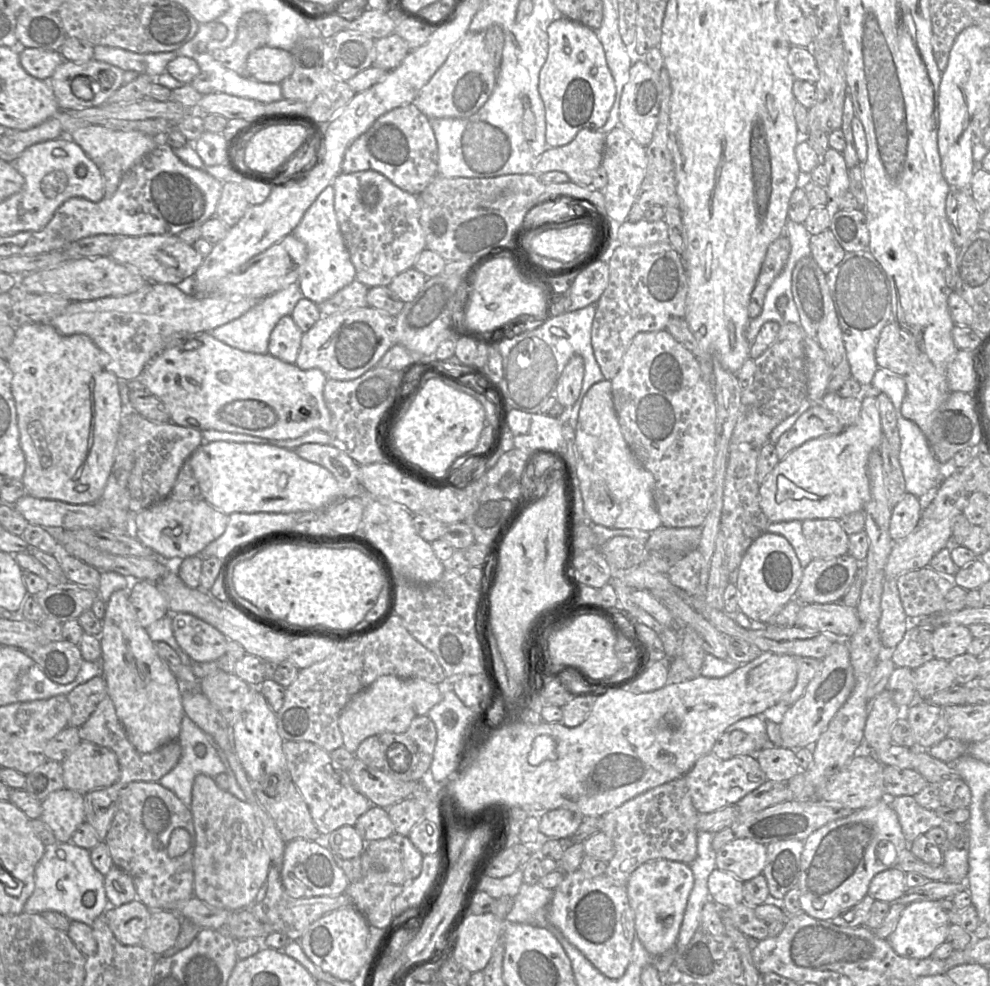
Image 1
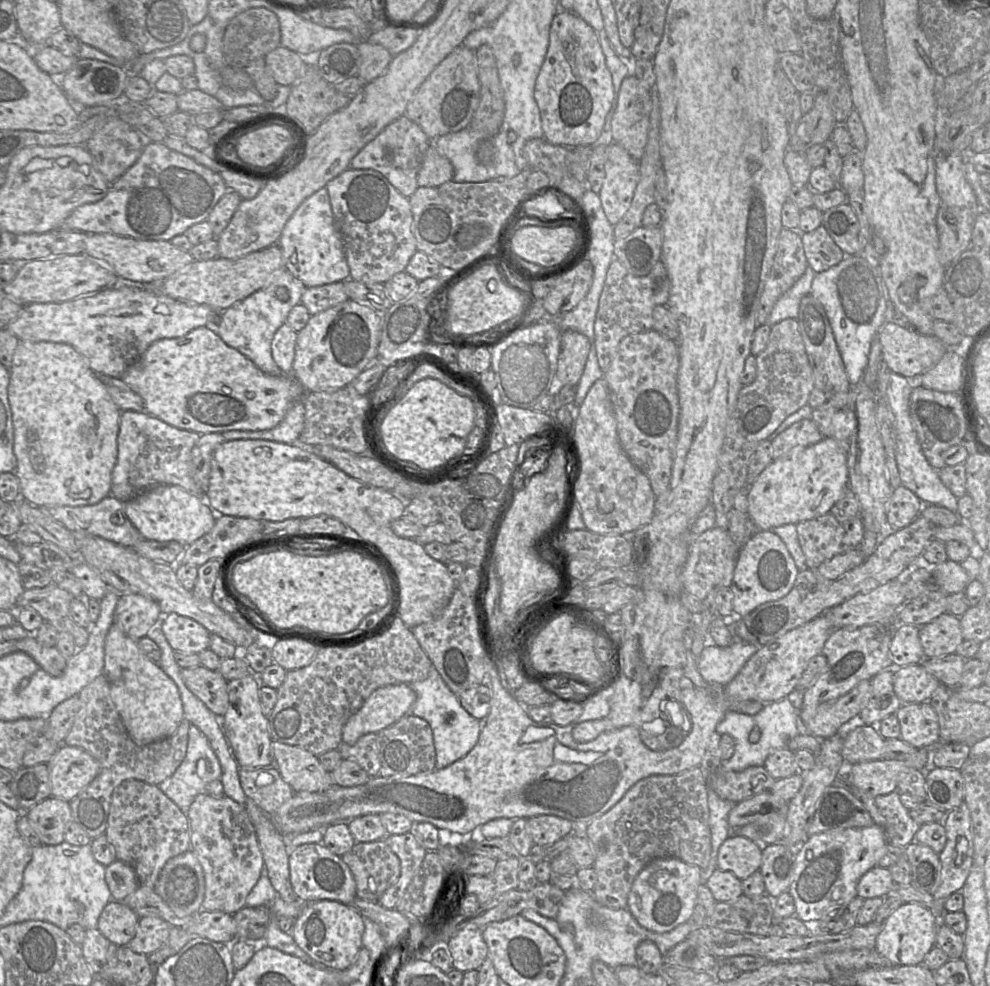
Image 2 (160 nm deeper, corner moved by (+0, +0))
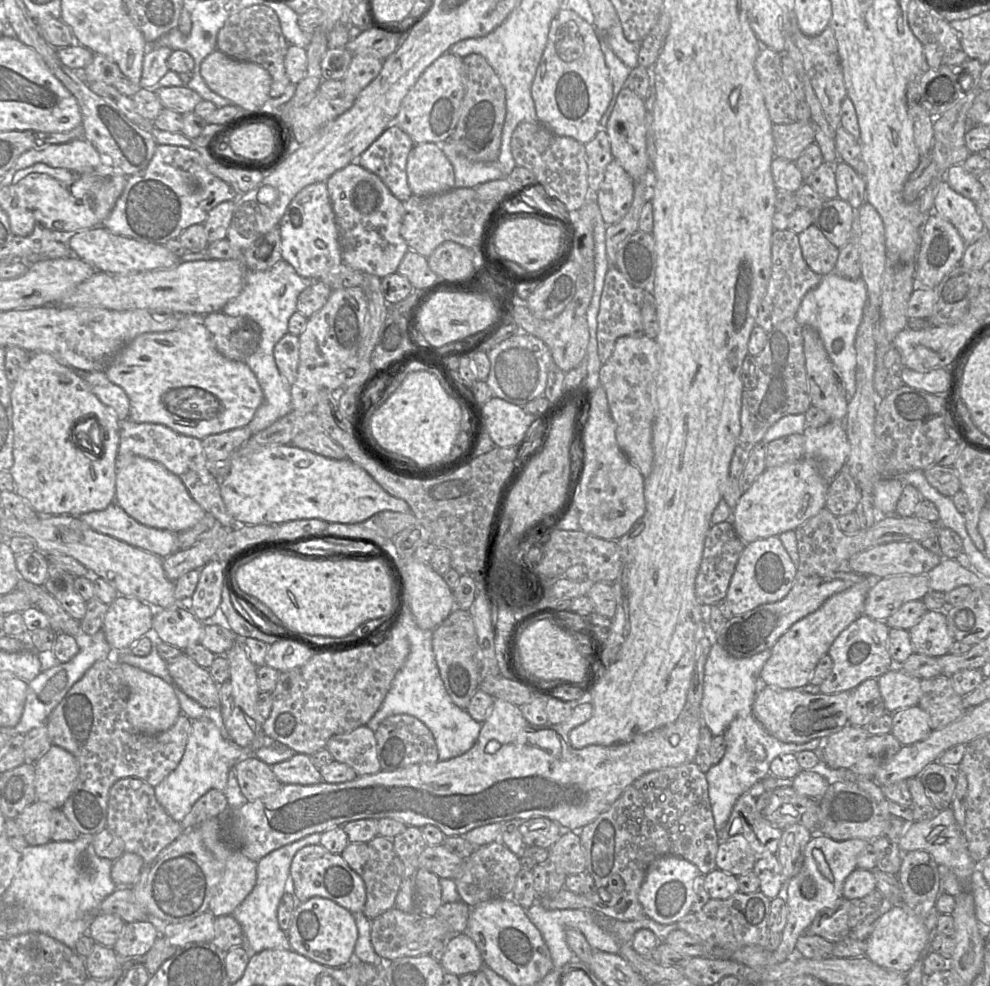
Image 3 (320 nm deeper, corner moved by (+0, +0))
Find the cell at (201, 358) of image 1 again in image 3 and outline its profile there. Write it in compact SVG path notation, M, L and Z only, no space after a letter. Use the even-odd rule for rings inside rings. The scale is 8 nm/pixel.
M203 322L182 325L180 328L167 332L149 332L138 335L118 351L104 372L111 382L120 386L128 395L130 400L128 418L130 420L137 423L164 424L177 433L196 437L200 440L204 439L208 435L218 434L230 429L248 425L263 401L263 391L254 372L244 361L231 360L223 356L216 349L213 337Z

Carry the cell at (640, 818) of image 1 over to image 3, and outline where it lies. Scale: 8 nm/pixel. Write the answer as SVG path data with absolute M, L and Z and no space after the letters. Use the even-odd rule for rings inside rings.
M690 762L643 774L623 791L608 810L583 827L580 839L586 859L586 872L595 882L595 891L591 895L595 907L582 910L598 911L620 921L635 921L647 917L638 900L638 893L647 869L654 860L662 856L682 857L696 865L702 875L717 869L716 854L719 840L709 799L706 773L703 773L694 762Z

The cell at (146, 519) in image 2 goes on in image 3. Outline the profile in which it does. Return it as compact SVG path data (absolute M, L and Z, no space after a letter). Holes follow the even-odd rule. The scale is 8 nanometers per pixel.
M134 454L117 457L115 502L139 523L175 533L193 527L206 514L177 475L159 462Z

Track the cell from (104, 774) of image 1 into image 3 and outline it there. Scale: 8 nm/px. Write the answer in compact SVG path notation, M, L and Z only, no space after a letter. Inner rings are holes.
M52 745L34 765L36 800L61 809L78 777L76 758L64 748Z

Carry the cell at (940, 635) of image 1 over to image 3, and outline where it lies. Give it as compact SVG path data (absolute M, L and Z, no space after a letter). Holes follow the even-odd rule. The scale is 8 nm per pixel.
M928 610L908 631L913 651L930 657L948 654L955 641L949 633L944 611Z

